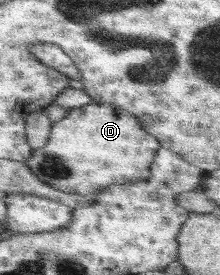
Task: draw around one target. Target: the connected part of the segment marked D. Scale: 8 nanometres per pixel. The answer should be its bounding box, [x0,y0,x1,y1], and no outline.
[26,102,160,196]

